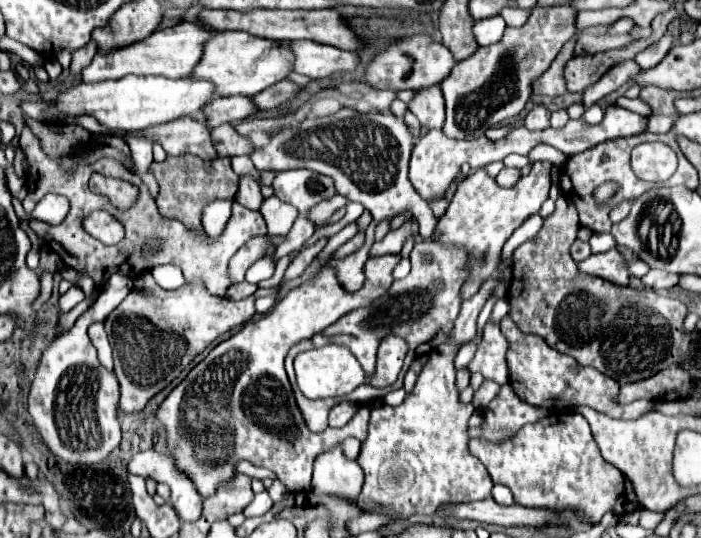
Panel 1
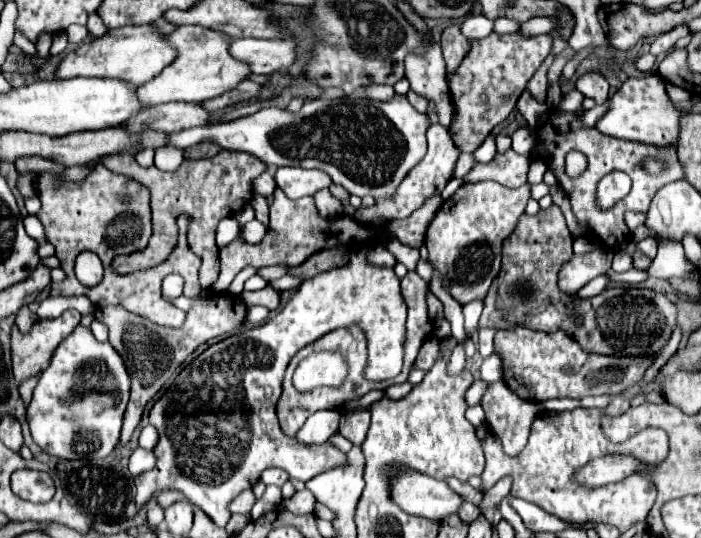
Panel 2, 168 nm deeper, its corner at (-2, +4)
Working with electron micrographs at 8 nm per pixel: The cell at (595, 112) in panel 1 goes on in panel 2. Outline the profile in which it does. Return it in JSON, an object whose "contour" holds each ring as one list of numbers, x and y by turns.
{"contour":[[599,72,585,74,583,78,577,80,575,88,577,88,583,96,593,98,597,104,605,104,605,102,607,102,607,90,609,90,609,84,607,84,607,80,605,80]]}

